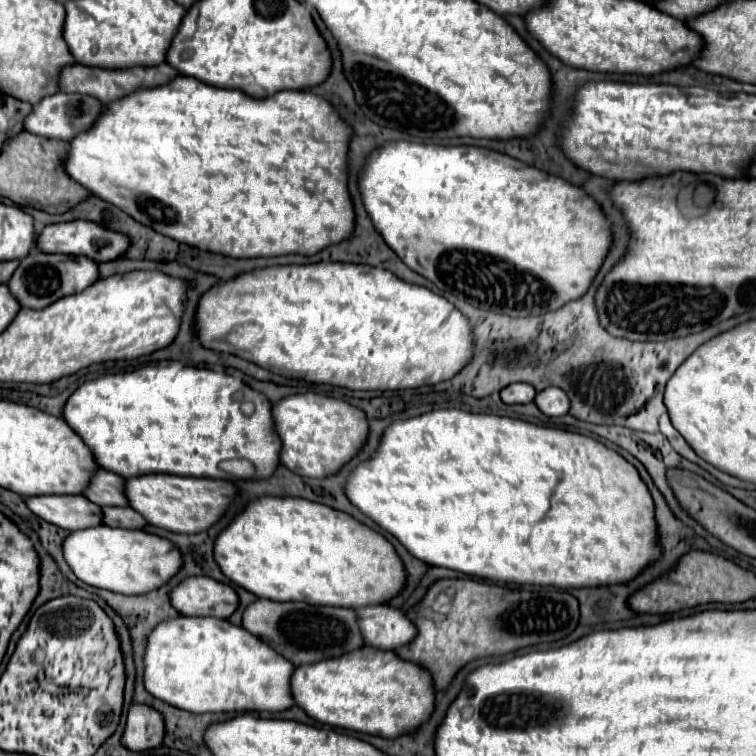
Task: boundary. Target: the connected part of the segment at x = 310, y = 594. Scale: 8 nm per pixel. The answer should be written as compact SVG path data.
M263 496L253 500L247 510L217 536L215 560L231 582L253 592L257 598L271 598L277 602L295 600L313 606L343 608L373 606L395 598L407 582L403 560L383 534L371 530L345 512L303 498Z

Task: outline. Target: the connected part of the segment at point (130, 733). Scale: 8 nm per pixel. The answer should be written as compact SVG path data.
M133 704L127 714L123 744L129 750L143 752L155 746L161 746L165 736L163 716L147 704Z

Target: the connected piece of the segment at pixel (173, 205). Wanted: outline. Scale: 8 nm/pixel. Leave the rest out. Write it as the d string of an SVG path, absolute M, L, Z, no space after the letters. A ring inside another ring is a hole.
M179 76L171 84L137 90L117 102L111 102L89 132L79 134L75 140L71 140L71 152L69 152L69 158L65 160L65 172L81 186L91 190L95 196L115 204L137 222L187 246L231 256L231 258L269 258L269 256L283 256L283 254L313 256L331 244L339 244L351 238L355 230L355 210L347 188L347 178L349 178L347 152L349 152L351 136L353 136L353 128L345 120L341 120L335 106L311 92L283 90L283 92L277 92L275 96L259 100L239 90L215 88L191 76Z

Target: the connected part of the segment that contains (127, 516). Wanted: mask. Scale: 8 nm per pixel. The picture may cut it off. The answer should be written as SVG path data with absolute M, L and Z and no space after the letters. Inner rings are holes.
M103 508L103 522L107 526L129 530L141 530L147 526L147 520L141 514L135 514L131 508Z

